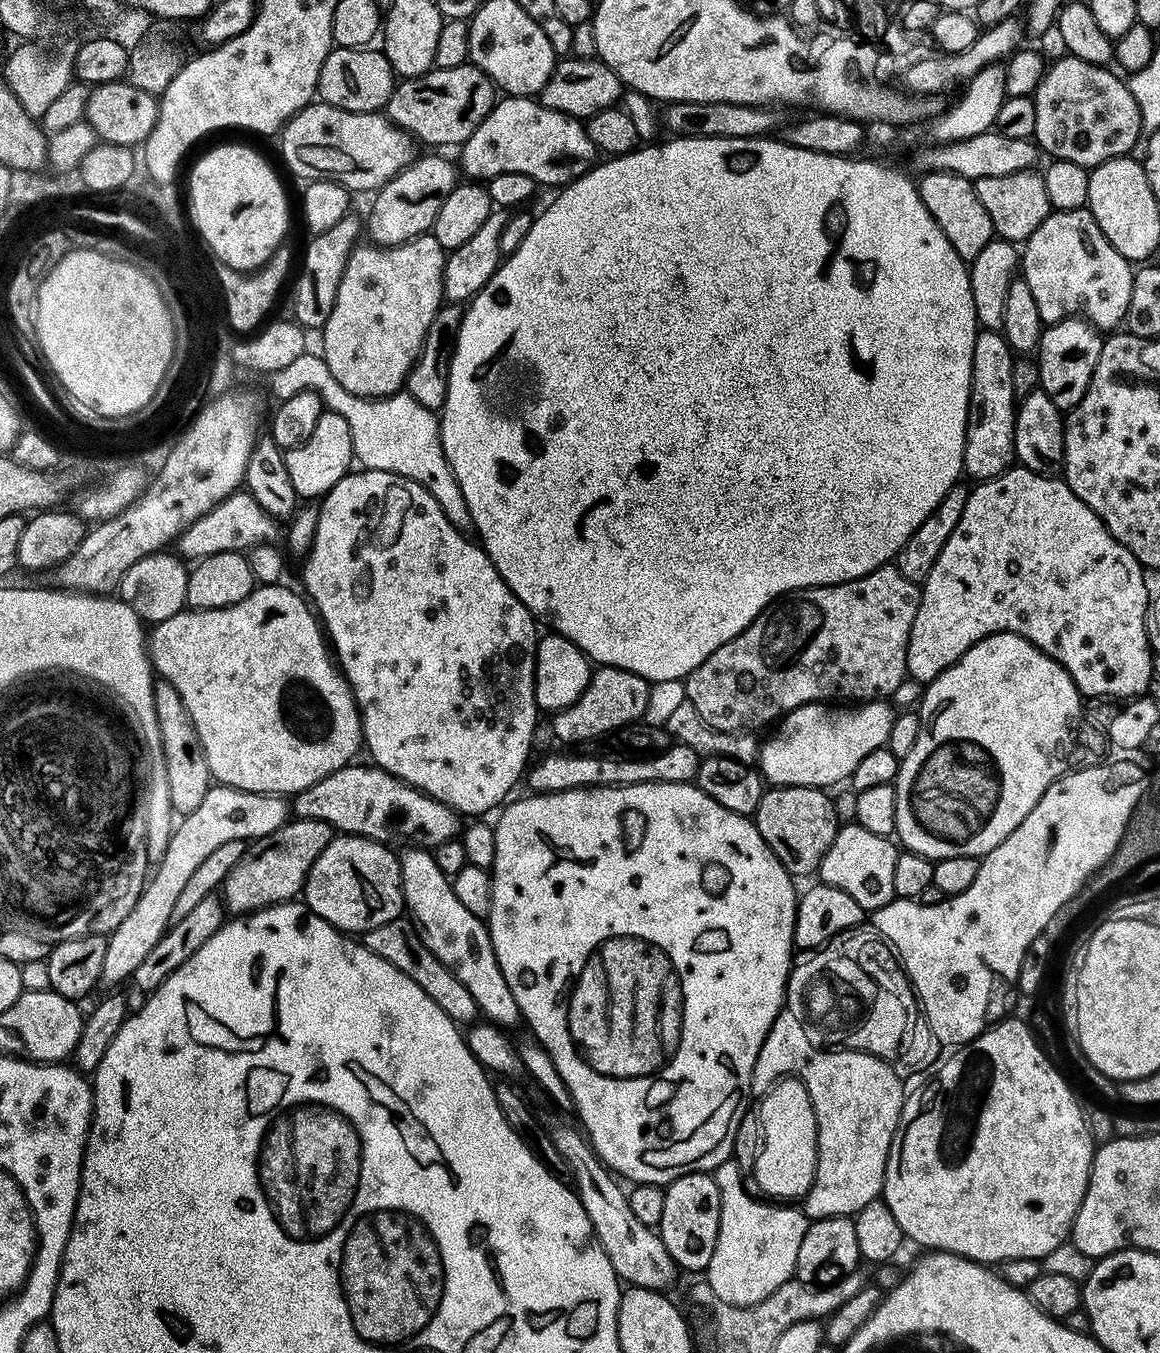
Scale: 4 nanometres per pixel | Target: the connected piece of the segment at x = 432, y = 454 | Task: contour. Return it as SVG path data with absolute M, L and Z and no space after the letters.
M304 351L300 358L267 377L276 395L275 399L288 400L297 390L316 392L327 411L337 412L346 418L346 426L350 426L352 455L359 463L360 460L364 463L361 465L365 469L393 472L418 482L434 497L438 506L442 506L446 518L450 518L452 524L461 530L467 529L472 523L472 516L468 513L466 498L462 498L462 490L444 457L437 413L407 394L379 398L350 394L338 382L338 378L330 374L323 355L316 353L315 356L312 352Z

